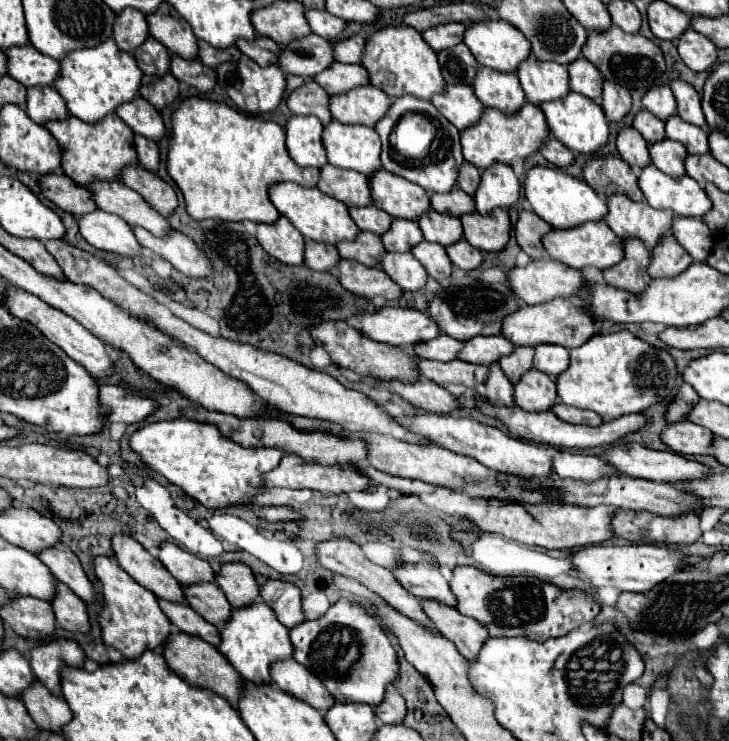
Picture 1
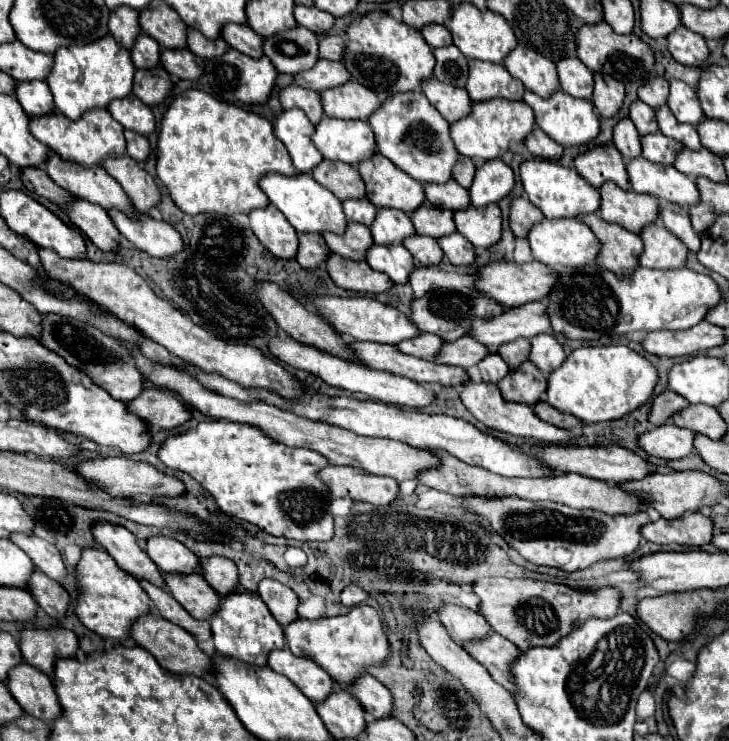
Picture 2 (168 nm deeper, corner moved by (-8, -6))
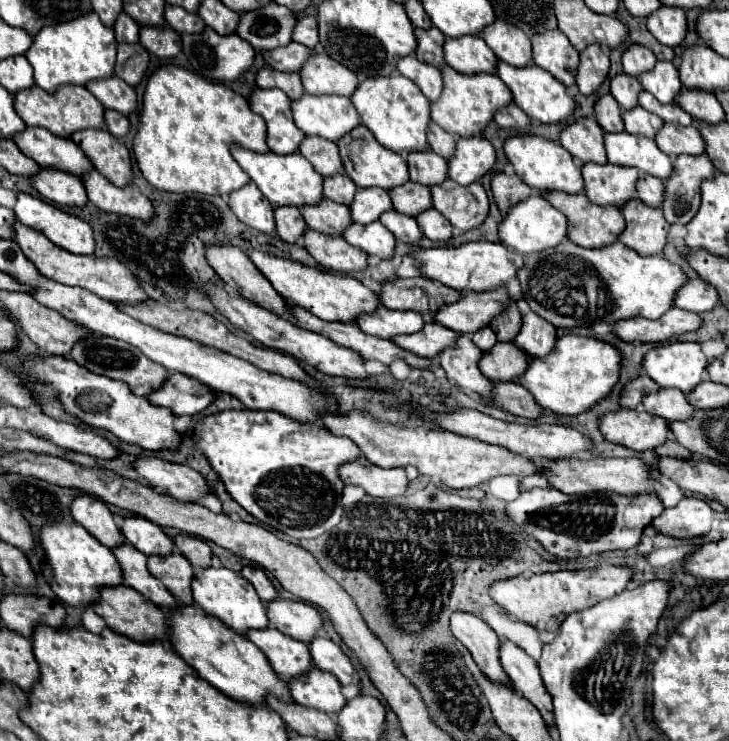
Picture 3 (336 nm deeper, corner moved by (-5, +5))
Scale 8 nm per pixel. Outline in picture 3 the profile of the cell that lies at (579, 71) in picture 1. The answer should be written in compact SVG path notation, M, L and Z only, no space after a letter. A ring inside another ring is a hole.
M542 31L530 37L532 61L552 73L566 87L576 81L578 51L570 45L568 37L560 31Z

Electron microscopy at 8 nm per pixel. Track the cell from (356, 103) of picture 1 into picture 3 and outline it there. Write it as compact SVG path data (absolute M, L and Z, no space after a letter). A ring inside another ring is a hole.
M316 49L316 53L312 53L306 59L306 65L302 65L302 69L298 71L304 91L312 93L312 95L344 95L350 97L354 93L354 89L358 87L358 79L356 75L346 69L344 65L338 65L336 61L332 61L330 57L326 57L326 53L320 49Z

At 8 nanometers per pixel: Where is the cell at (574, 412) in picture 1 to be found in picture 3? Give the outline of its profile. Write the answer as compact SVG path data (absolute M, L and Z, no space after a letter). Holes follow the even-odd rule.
M506 381L506 383L494 383L494 397L490 397L490 403L502 411L508 411L518 417L540 417L540 405L534 403L534 397L520 387L518 383Z

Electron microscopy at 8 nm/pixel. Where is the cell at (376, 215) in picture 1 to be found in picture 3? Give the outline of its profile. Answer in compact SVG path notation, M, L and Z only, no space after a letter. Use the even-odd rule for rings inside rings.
M336 173L334 177L324 177L324 191L322 193L326 199L350 205L352 197L356 193L356 185L354 185L354 181L350 181L350 177Z

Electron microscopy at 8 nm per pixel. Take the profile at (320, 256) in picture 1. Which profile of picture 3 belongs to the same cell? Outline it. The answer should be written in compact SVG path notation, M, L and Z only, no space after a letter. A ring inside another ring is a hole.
M288 205L274 209L274 221L276 221L278 237L282 237L286 243L296 243L306 231L306 223L302 219L300 209Z

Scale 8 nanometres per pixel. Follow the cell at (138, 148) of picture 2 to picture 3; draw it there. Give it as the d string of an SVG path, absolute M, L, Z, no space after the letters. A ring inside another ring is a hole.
M106 109L104 111L104 121L106 121L106 129L114 135L114 137L124 137L130 129L130 123L128 119L118 113L118 111L112 111L112 109Z

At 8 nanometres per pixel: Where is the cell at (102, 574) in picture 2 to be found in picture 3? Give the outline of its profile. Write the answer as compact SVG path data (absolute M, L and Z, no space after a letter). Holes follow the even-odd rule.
M50 523L40 529L38 545L44 551L45 567L42 571L46 583L52 591L68 605L88 607L98 599L102 585L122 583L120 565L114 553L96 541L82 525L78 523Z

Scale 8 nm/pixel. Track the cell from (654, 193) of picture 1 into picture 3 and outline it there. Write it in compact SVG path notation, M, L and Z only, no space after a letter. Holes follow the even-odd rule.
M604 133L604 147L608 163L636 167L642 173L668 179L672 175L672 159L658 149L658 145L648 137L638 137L632 133Z

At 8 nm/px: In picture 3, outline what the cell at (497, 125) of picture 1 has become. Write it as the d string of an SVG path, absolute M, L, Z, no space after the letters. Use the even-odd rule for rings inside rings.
M448 65L442 67L440 73L442 73L442 79L444 79L444 89L442 89L442 95L438 97L438 101L430 103L430 117L432 117L434 123L438 123L446 133L450 133L450 135L454 135L454 137L472 137L472 135L482 135L482 129L484 129L484 127L492 121L492 117L494 117L494 111L512 103L510 89L500 81L498 75L490 77L490 73L478 73L478 77L474 77L474 75L458 73L458 71L450 69Z

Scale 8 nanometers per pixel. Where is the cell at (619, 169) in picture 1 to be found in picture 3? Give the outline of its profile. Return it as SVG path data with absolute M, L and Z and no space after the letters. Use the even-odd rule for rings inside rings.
M582 117L570 123L560 133L560 145L576 157L580 163L606 163L606 149L604 149L604 131L596 123L596 119Z

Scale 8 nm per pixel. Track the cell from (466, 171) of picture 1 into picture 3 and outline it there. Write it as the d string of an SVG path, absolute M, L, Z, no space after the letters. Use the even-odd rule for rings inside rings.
M430 123L430 149L432 149L434 153L438 153L438 155L442 155L444 159L448 159L448 157L452 157L452 153L454 153L454 143L456 143L454 135L444 133L438 125Z

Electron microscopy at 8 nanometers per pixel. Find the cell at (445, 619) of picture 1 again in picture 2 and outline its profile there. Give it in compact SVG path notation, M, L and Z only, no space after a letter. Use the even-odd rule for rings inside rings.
M489 632L485 640L471 640L469 644L463 644L463 648L481 664L487 668L487 672L507 690L513 688L509 678L509 664L513 662L513 656L519 656L519 648L505 640L503 636L497 636L497 632Z

